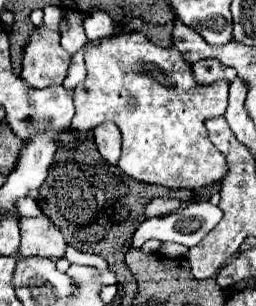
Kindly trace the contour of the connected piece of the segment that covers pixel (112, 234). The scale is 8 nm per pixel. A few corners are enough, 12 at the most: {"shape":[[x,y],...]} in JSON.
{"shape":[[93,134],[57,148],[39,208],[65,242],[107,260],[119,284],[151,198],[191,198],[131,180]]}

